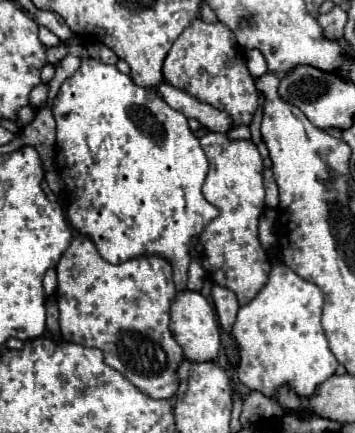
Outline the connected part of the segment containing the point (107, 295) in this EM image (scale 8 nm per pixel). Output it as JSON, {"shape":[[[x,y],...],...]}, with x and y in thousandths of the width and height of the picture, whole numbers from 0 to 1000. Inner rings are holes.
{"shape":[[[220,543],[169,594],[158,630],[163,630],[158,695],[169,714],[169,760],[180,788],[282,806],[293,815],[293,834],[315,852],[338,857],[394,903],[406,903],[428,921],[479,921],[501,898],[496,852],[518,829],[513,801],[490,788],[473,755],[479,746],[473,718],[496,681],[479,607],[456,594],[383,594],[355,607],[315,612],[276,589],[265,561],[242,543]]]}

